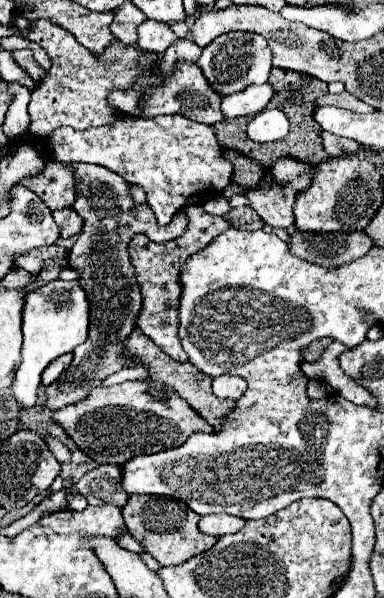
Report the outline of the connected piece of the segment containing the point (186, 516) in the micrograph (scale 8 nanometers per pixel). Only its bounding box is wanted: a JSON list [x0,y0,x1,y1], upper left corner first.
[122,496,216,566]

